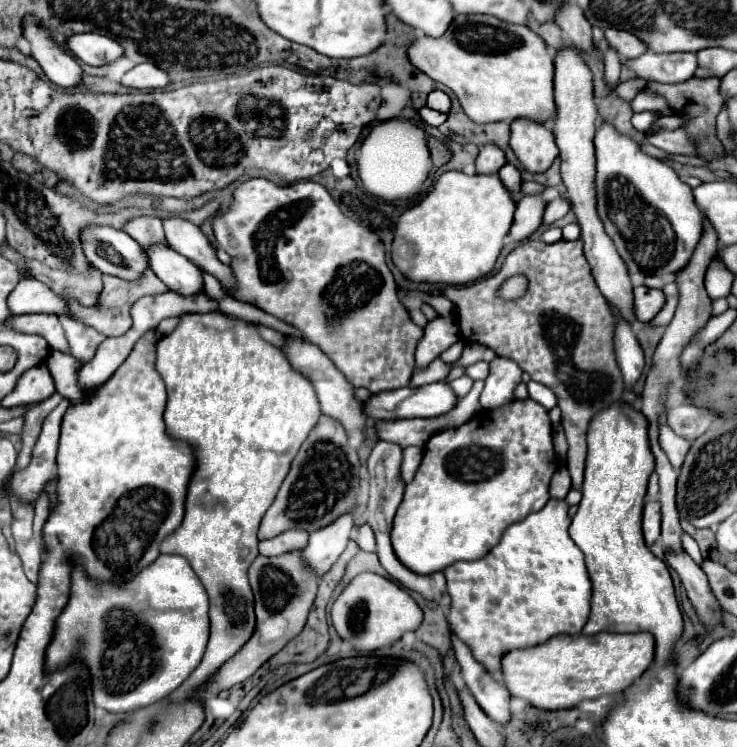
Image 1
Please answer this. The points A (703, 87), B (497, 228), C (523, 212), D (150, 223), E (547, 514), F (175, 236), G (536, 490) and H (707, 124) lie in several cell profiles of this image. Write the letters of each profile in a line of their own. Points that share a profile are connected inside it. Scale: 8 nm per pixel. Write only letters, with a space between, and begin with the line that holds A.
A H
B
C
D
E
F
G

